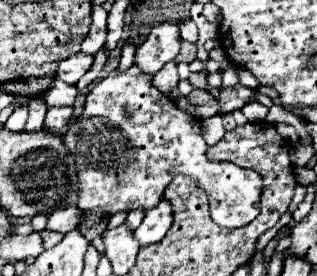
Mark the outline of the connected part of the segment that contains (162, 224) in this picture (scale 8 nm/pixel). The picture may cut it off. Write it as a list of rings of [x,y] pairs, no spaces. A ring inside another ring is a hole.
[[[161,200],[153,210],[149,210],[145,214],[141,226],[133,230],[133,236],[139,240],[141,246],[155,244],[155,242],[159,242],[167,234],[171,222],[173,222],[171,206],[169,206],[167,200]]]

